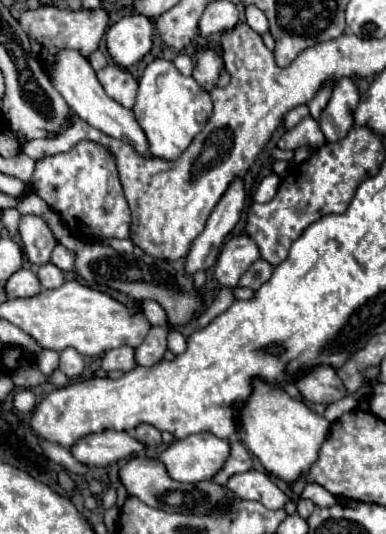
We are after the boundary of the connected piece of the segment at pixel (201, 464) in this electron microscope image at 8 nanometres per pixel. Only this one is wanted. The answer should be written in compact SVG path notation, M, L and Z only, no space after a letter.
M209 432L193 434L185 440L175 440L161 454L169 476L177 482L211 480L231 454L229 440L217 438Z

